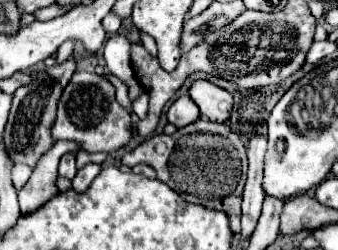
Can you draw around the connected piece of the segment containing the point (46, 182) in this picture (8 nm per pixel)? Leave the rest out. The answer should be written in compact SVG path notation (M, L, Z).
M56 141L54 147L48 153L44 153L44 157L38 161L32 177L18 191L20 211L24 215L42 207L42 203L50 201L50 197L54 197L58 193L56 183L54 183L56 181L56 167L58 167L60 157L70 151L78 151L78 145L74 145L74 141Z

